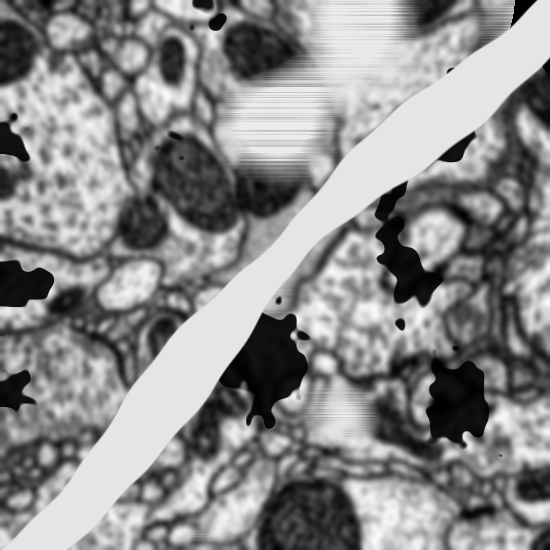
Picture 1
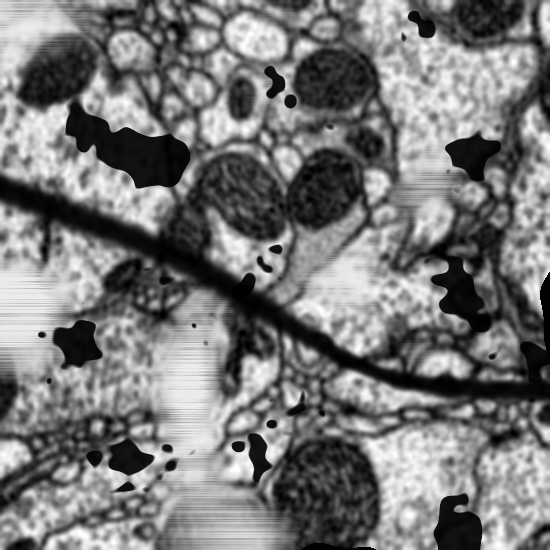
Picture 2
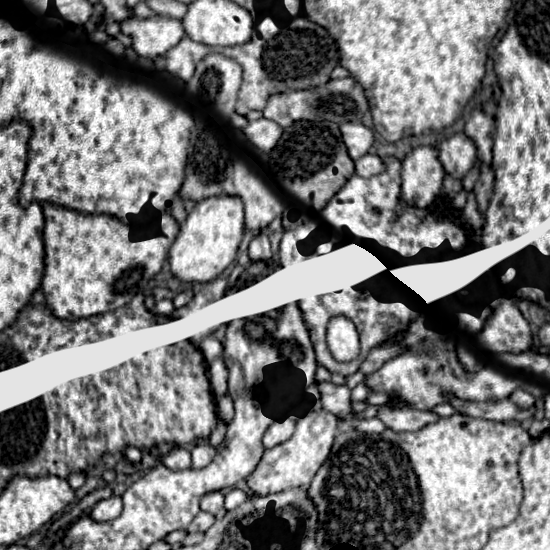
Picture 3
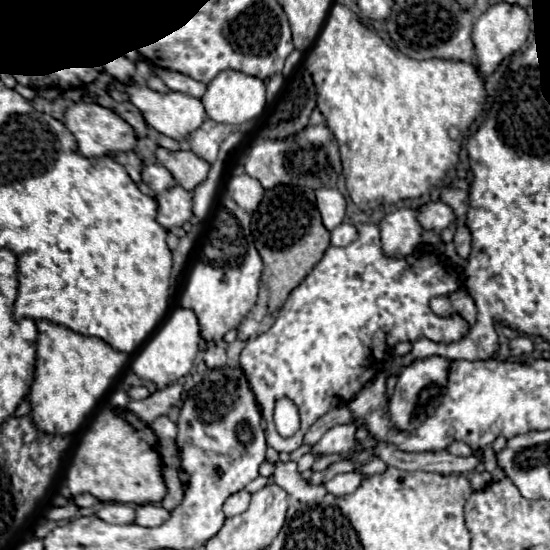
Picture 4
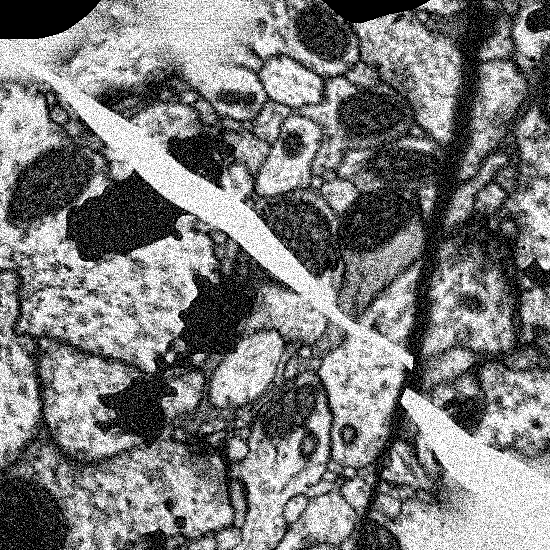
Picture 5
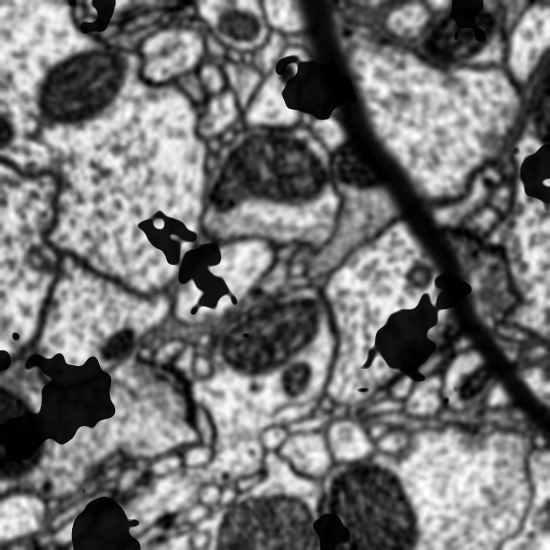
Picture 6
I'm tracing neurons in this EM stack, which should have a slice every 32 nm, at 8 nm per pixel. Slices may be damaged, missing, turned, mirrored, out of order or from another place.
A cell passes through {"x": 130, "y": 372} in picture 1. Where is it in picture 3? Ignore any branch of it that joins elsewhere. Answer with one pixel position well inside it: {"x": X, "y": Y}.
{"x": 217, "y": 373}

